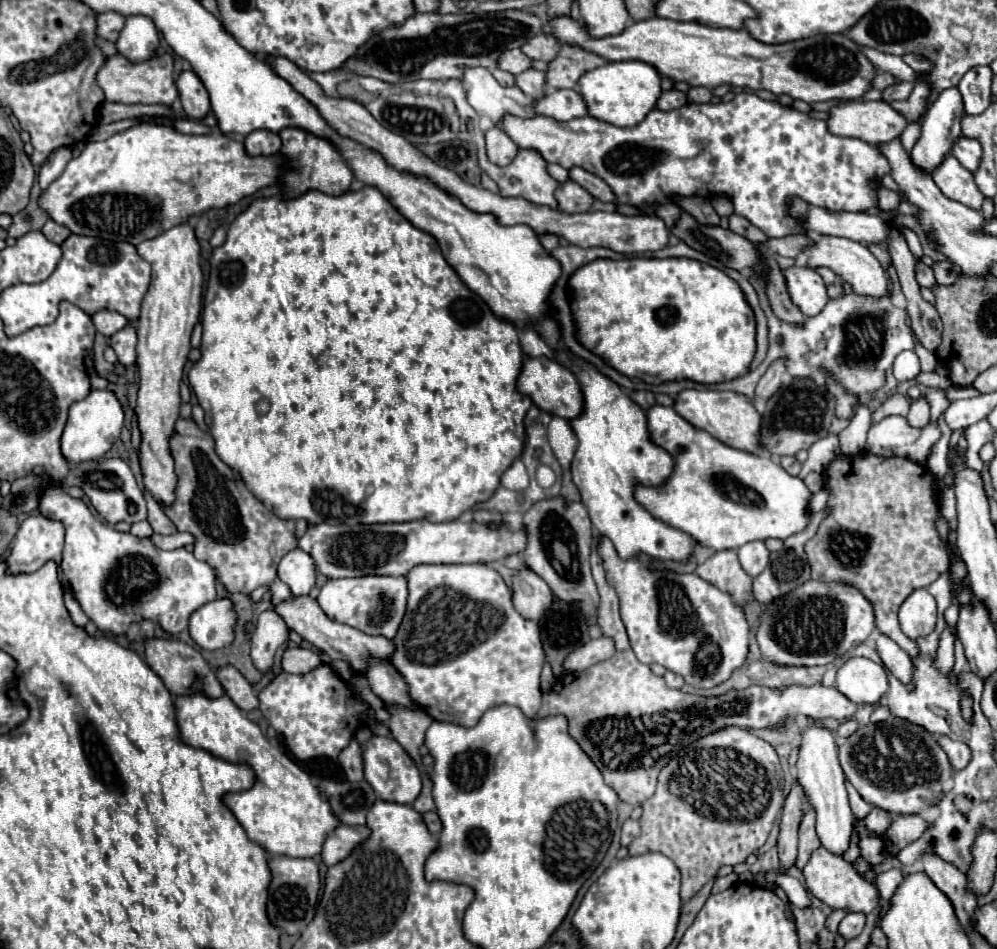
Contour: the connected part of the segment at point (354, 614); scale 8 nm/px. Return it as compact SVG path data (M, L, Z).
M377 574L361 578L331 578L319 590L317 602L331 620L339 620L371 636L393 638L407 610L407 578Z

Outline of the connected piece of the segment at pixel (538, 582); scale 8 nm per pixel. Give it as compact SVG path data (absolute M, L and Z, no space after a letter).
M525 568L513 578L513 604L523 618L537 622L553 604L553 592L543 578Z

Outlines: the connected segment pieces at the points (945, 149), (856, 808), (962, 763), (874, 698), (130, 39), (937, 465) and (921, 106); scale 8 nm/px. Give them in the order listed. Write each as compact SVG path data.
M957 88L943 90L941 96L935 100L935 104L929 108L923 120L921 136L911 150L911 160L917 168L931 174L933 166L941 166L941 158L945 158L945 154L951 154L953 142L957 142L957 138L961 136L961 118L963 118L963 100L961 100L959 90Z
M849 780L845 782L845 786L847 786L847 792L849 792L849 804L851 804L851 810L853 810L855 818L863 818L863 816L867 816L869 810L871 810L871 806L859 796L859 792L851 786Z
M937 736L937 740L943 746L943 750L947 752L949 762L953 764L955 770L963 770L969 764L969 758L973 758L973 754L969 754L969 746L965 746L965 742L957 742L947 736Z
M849 658L837 672L837 688L861 706L879 704L889 690L889 676L881 664L867 658Z
M129 16L125 28L119 34L117 50L133 62L149 60L159 46L159 32L151 18Z
M941 414L939 416L939 428L941 428L941 432L943 432L943 438L935 444L935 448L933 448L933 452L931 452L931 456L929 456L929 460L927 460L927 468L933 472L933 476L937 478L937 480L941 480L945 474L947 474L947 470L949 470L949 466L947 466L947 448L949 448L949 432L951 432L951 428L947 426L947 422L945 422L945 416Z
M921 80L921 82L913 88L911 96L909 96L905 102L891 102L891 106L893 106L897 112L901 112L909 122L915 122L915 120L923 114L923 110L925 110L925 98L927 98L927 94L929 94L927 80Z

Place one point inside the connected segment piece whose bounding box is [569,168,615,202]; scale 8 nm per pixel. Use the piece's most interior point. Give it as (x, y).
(593, 184)

